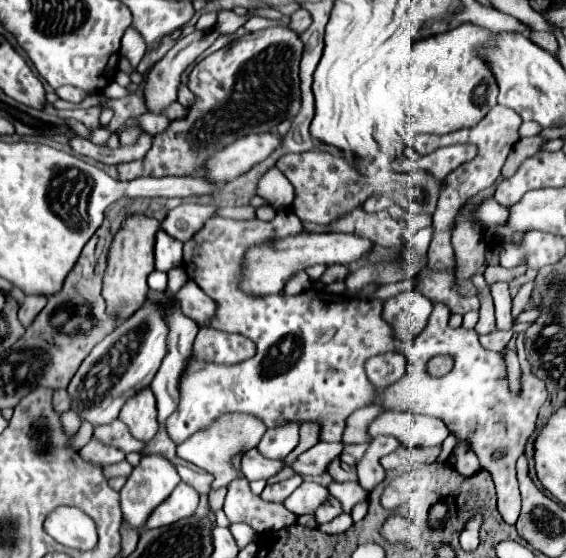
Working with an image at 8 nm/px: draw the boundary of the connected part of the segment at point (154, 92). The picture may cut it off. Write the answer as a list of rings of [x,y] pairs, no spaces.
[[[206,28],[206,30],[196,30],[184,38],[180,38],[176,42],[176,46],[148,72],[148,78],[146,78],[146,86],[144,86],[144,98],[146,98],[146,106],[148,106],[148,112],[150,114],[156,114],[156,116],[162,116],[164,110],[178,102],[178,88],[182,84],[182,72],[192,66],[196,62],[196,58],[218,38],[220,34],[214,30],[214,28]]]

